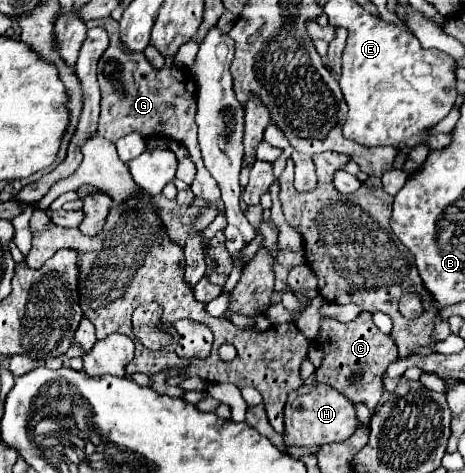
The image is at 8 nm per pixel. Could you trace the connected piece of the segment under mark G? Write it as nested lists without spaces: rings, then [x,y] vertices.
[[[111,17],[95,19],[87,23],[87,28],[101,25],[109,33],[109,47],[101,55],[97,63],[97,79],[101,87],[101,117],[97,133],[109,141],[117,141],[127,133],[141,133],[143,137],[169,137],[187,147],[193,163],[197,165],[197,177],[191,185],[193,193],[207,203],[219,201],[219,187],[215,179],[203,165],[199,141],[197,141],[197,123],[195,123],[195,81],[187,71],[179,71],[175,65],[163,67],[161,71],[153,71],[143,53],[131,55],[123,51],[119,43],[119,23]]]

